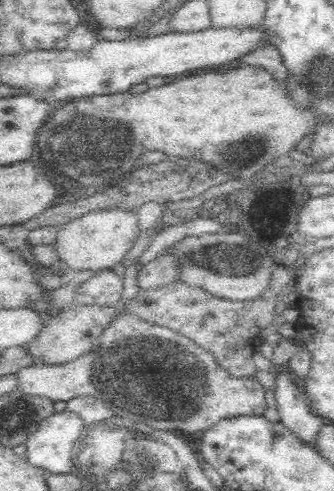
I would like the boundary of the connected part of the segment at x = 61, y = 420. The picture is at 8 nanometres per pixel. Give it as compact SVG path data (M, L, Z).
M67 409L53 413L25 440L25 458L34 467L53 474L71 473L73 443L84 426L83 419Z

